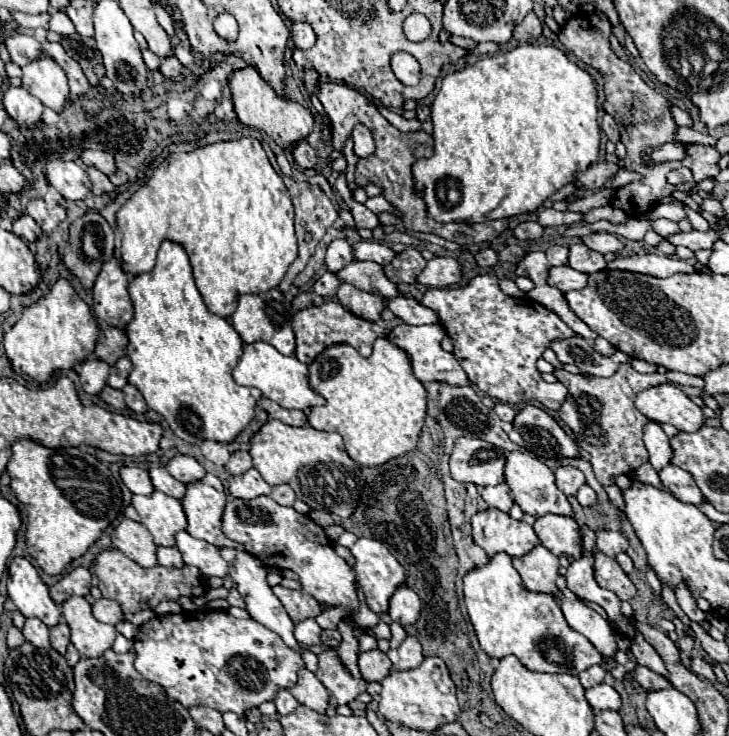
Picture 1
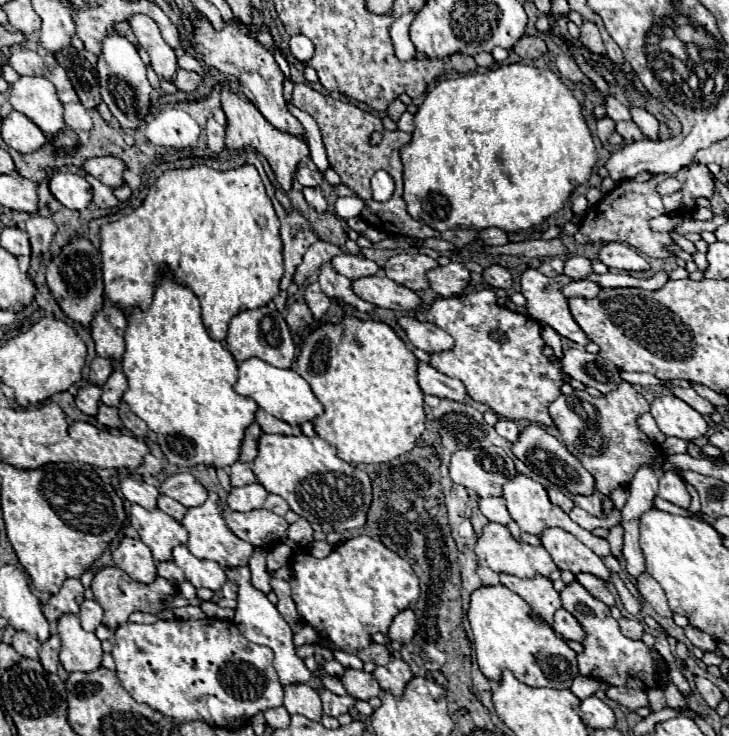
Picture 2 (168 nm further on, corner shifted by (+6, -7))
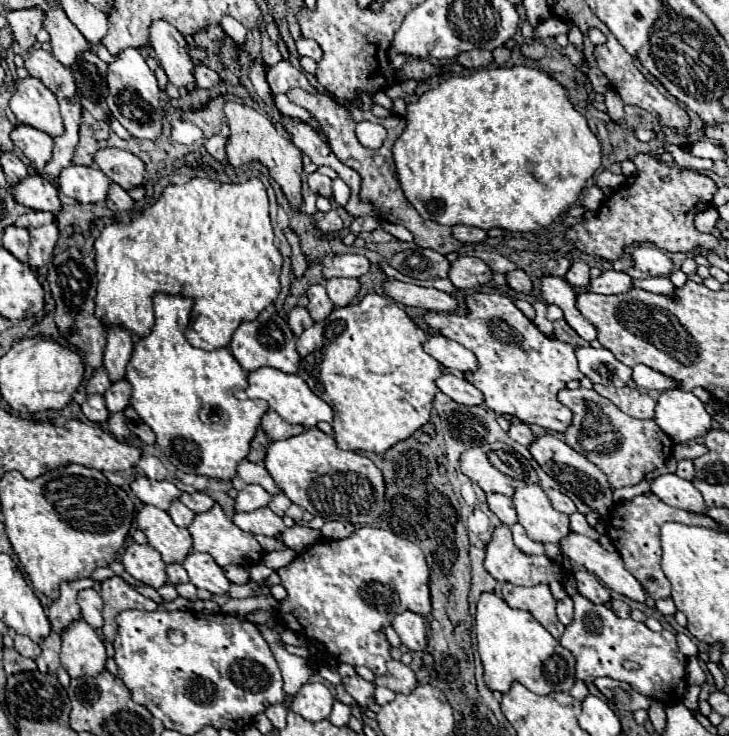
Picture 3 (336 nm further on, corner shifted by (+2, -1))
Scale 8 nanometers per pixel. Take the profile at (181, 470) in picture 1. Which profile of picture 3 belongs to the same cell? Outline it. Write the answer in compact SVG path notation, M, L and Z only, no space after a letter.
M182 492L180 494L180 502L186 504L196 514L210 510L212 504L214 504L214 500L206 492L190 492L190 494L188 492Z

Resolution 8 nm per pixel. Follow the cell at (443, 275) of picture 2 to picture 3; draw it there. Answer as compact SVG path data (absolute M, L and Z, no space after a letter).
M460 256L450 264L448 278L454 284L454 288L470 290L492 280L492 270L480 258Z

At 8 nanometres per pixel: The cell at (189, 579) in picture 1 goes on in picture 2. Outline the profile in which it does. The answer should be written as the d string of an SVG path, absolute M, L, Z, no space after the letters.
M104 568L100 570L94 580L92 580L92 592L94 592L94 600L104 608L104 618L102 624L110 630L114 630L116 626L128 622L128 616L136 610L140 612L158 612L164 608L162 600L168 596L176 594L176 586L168 584L164 578L156 578L152 584L140 584L134 582L122 568Z

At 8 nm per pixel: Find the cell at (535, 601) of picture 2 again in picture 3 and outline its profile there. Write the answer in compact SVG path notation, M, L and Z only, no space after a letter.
M502 582L502 598L510 608L530 612L556 640L564 634L564 626L556 618L556 600L550 592L550 586L514 586L510 582Z

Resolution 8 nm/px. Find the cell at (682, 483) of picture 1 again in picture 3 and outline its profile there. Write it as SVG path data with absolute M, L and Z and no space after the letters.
M664 474L652 482L650 488L662 502L674 508L690 510L690 512L704 512L702 494L692 486L690 480L684 480L676 474Z

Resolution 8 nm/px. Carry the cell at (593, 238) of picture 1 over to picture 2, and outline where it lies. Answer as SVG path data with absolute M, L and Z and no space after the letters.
M610 242L600 248L600 260L608 268L628 270L628 272L646 272L650 270L650 264L644 256L640 256L632 246L622 242Z

